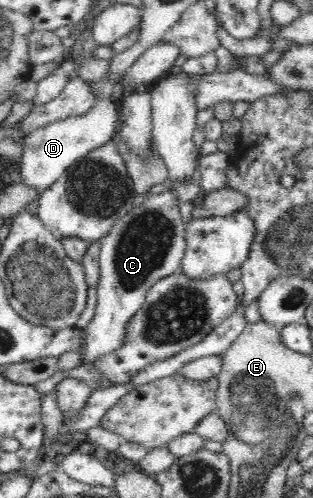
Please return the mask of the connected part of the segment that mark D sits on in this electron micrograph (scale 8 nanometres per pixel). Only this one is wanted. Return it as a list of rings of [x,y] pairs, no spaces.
[[[118,97],[101,99],[93,109],[81,116],[72,116],[34,130],[24,141],[21,158],[21,179],[29,187],[42,192],[55,184],[75,162],[103,143],[112,140],[118,131],[120,111]]]

